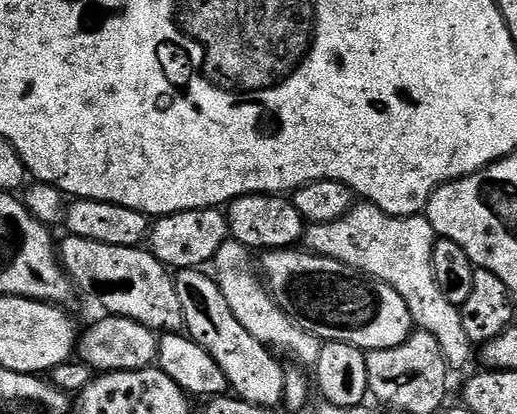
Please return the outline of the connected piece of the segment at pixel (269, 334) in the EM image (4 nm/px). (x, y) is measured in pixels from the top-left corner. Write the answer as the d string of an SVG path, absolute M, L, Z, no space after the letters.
M231 239L216 253L215 264L220 265L220 273L218 272L220 290L222 295L226 295L226 303L230 303L230 311L234 311L234 319L238 319L238 323L242 323L242 327L246 327L246 331L250 331L250 335L258 339L258 343L267 345L273 351L279 351L285 358L293 357L296 360L293 362L297 366L314 367L318 363L318 355L322 355L324 342L313 337L292 318L287 317L255 276L252 278L248 273L240 273L244 265L251 263L252 257L253 254L245 245Z

